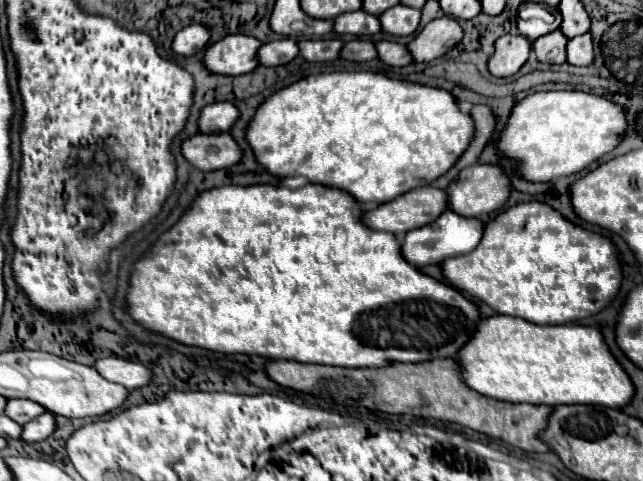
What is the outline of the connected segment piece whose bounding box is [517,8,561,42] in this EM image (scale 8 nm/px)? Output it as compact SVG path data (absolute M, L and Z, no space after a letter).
M551 8L551 10L553 10L553 16L555 16L555 20L553 20L551 24L545 24L543 20L537 20L537 18L531 18L531 20L517 20L519 34L523 34L529 42L533 42L533 40L537 40L539 36L557 30L559 24L561 24L561 14L559 14L555 8Z

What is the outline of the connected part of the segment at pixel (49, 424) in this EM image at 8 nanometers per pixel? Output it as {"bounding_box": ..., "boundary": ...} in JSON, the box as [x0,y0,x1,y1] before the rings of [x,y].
{"bounding_box":[21,412,55,444],"boundary":[[[43,412],[41,416],[37,416],[35,420],[31,420],[31,422],[27,422],[27,424],[23,426],[21,440],[25,440],[27,444],[33,444],[33,442],[45,440],[45,438],[51,436],[53,432],[55,432],[55,420],[53,420],[53,414]]]}

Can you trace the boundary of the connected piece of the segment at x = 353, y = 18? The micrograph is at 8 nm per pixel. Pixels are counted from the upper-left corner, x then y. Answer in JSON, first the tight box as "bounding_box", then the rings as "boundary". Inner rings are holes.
{"bounding_box":[333,10,381,36],"boundary":[[[363,10],[341,14],[333,20],[333,32],[335,34],[353,34],[353,36],[371,36],[381,32],[381,24],[373,14],[367,14]]]}

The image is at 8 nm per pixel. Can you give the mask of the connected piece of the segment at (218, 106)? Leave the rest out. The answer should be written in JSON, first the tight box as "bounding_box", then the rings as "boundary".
{"bounding_box":[199,102,239,132],"boundary":[[[213,102],[199,112],[199,132],[227,132],[237,120],[239,110],[231,102]]]}

